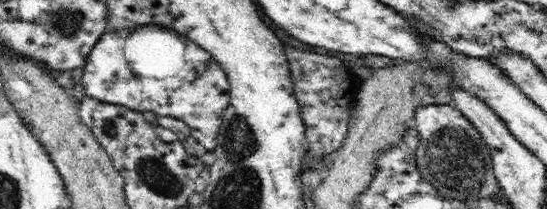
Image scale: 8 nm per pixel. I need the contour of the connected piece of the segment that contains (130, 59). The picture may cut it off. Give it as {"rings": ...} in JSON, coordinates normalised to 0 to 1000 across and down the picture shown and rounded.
{"rings":[[[285,115],[227,129],[227,139],[205,139],[190,153],[183,172],[183,187],[179,187],[179,206],[172,215],[168,244],[165,244],[157,278],[148,402],[152,407],[161,464],[221,502],[234,522],[254,531],[256,541],[261,531],[278,531],[278,541],[285,541],[287,555],[296,550],[300,560],[320,560],[322,569],[331,569],[336,589],[344,593],[349,651],[358,660],[358,670],[362,670],[380,727],[391,727],[391,713],[395,708],[399,627],[402,617],[402,598],[406,598],[406,560],[410,550],[410,531],[413,531],[413,517],[417,512],[417,493],[420,493],[420,402],[417,373],[413,368],[411,340],[402,321],[402,306],[386,268],[386,258],[346,182],[329,167],[324,148],[311,144],[305,129]]]}

